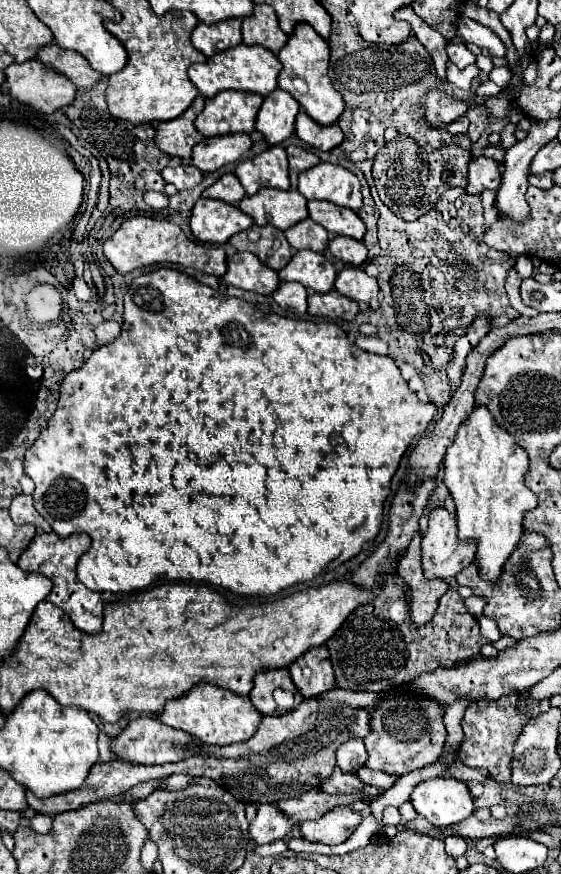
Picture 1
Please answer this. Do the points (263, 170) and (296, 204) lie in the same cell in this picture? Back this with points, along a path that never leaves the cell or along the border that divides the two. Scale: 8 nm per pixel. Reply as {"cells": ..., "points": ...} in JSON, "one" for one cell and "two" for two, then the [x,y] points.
{"cells":"two","points":[[246,196],[256,194],[258,191],[261,191],[265,188],[276,188],[283,190],[288,190],[291,188]]}

